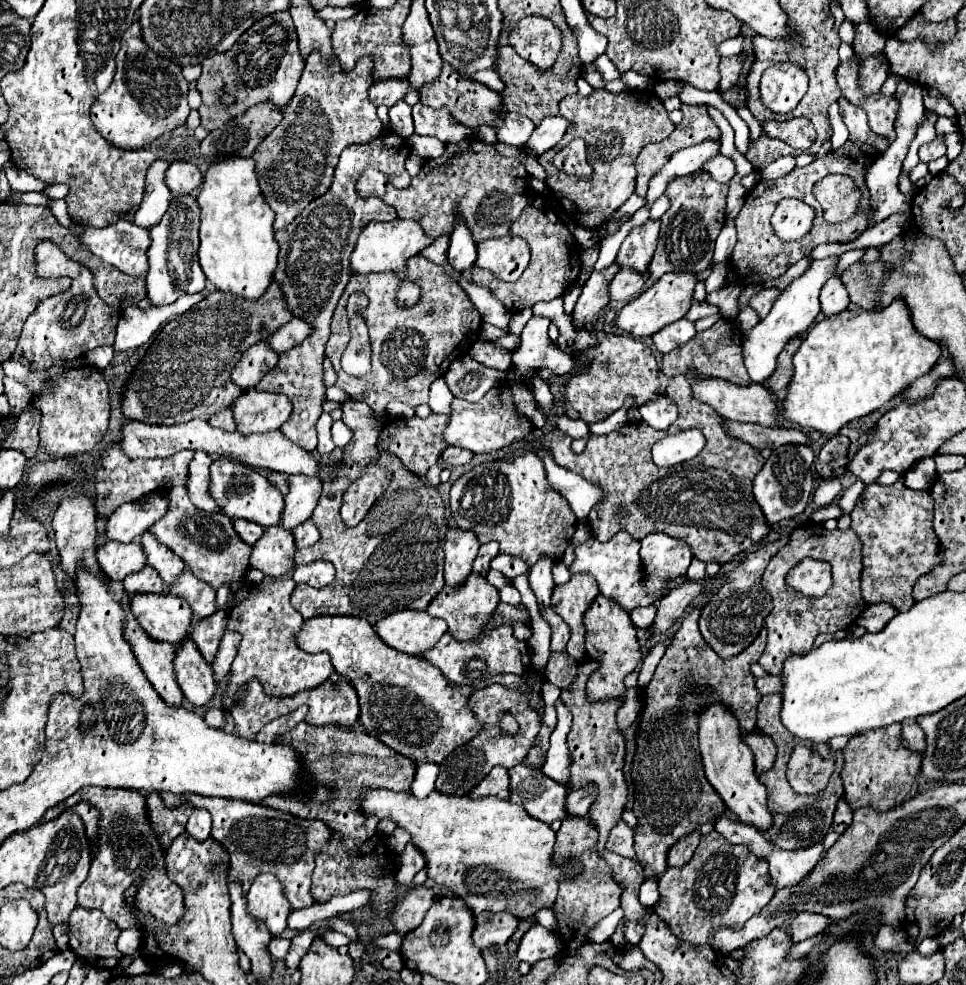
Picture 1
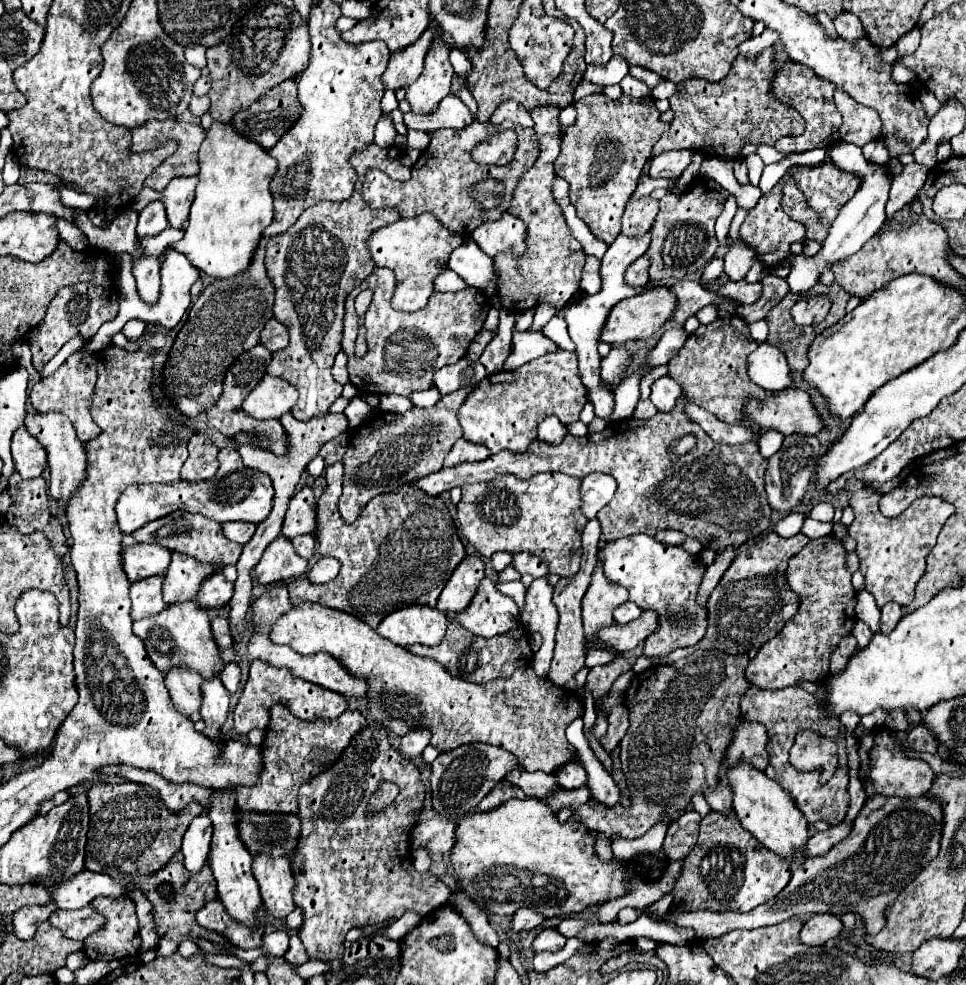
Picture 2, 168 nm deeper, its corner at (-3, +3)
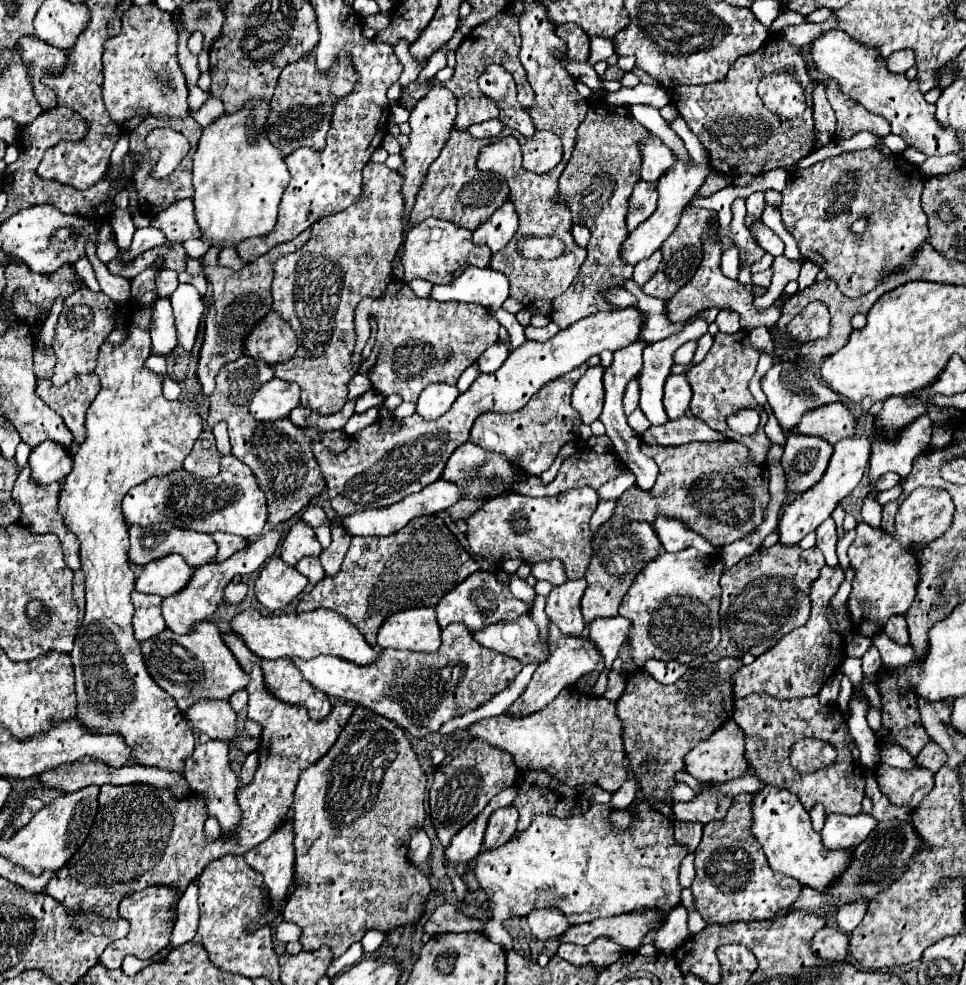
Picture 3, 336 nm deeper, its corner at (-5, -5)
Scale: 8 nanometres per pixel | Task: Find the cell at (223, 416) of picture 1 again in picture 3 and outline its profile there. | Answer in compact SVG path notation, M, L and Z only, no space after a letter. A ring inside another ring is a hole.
M249 355L225 365L215 379L217 387L211 395L209 419L223 419L229 425L233 455L241 459L245 465L249 465L251 471L255 473L259 487L267 495L269 523L277 525L293 517L295 513L299 513L325 487L321 467L317 465L317 459L311 451L313 443L321 441L331 453L337 455L349 447L349 437L345 433L329 435L329 433L321 433L315 429L297 429L291 421L281 421L275 425L275 429L271 429L271 425L263 425L255 421L253 417L249 417L247 407L255 393L255 383L265 383L269 379L273 379L273 367Z

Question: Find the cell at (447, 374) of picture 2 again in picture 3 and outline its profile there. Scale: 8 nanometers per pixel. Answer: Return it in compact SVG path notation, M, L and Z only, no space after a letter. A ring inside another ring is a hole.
M433 383L419 395L417 413L425 419L437 419L439 415L447 413L447 409L453 405L457 395L459 395L457 385Z

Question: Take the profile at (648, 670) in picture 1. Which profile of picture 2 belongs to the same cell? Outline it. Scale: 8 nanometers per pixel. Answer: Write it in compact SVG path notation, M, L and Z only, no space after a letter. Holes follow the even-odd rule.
M631 535L607 543L599 551L599 559L603 561L605 577L627 587L629 601L659 615L659 637L645 639L643 655L665 657L679 647L697 645L705 637L707 611L697 603L697 591L707 567L699 555L689 555L683 547L663 545L649 535Z

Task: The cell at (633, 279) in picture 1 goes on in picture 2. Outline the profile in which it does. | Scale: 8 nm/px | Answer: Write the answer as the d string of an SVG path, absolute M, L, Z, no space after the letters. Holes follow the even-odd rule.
M643 255L643 257L635 259L635 261L627 267L627 271L625 271L625 281L627 281L629 285L633 285L633 287L645 285L645 283L649 281L647 271L649 271L649 257Z

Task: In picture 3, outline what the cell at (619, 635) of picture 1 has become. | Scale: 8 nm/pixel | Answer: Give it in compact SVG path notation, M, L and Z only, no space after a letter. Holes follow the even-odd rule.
M611 517L605 525L601 525L597 535L593 537L593 559L585 573L587 589L581 601L585 623L589 625L591 621L601 617L617 617L621 599L633 583L639 567L645 565L645 561L657 557L657 553L659 537L655 535L651 525L645 525L641 521L621 521L621 517Z

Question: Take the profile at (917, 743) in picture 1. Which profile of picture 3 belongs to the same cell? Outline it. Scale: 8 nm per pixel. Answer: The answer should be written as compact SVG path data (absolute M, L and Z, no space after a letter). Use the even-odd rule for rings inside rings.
M929 741L921 749L921 753L917 755L917 765L925 767L925 769L929 769L933 773L937 773L945 765L945 751L939 745L935 745L933 741Z

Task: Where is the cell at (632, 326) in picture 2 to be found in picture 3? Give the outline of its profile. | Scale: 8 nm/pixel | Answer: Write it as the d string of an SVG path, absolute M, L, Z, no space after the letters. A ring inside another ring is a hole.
M635 307L601 311L597 315L585 317L561 329L553 339L545 343L525 341L519 349L511 351L507 361L495 373L481 373L471 383L471 387L457 397L451 409L439 419L425 421L417 413L401 419L383 417L377 423L355 433L351 437L349 449L341 455L331 455L321 443L315 443L313 453L327 481L329 501L335 511L333 529L337 531L333 535L333 543L319 555L325 575L335 577L339 573L351 543L351 537L345 537L347 533L341 527L343 517L365 509L389 507L401 501L403 497L421 491L425 485L441 479L447 457L453 453L453 449L457 449L457 445L469 441L471 425L481 413L485 411L511 413L521 409L531 399L531 395L537 393L545 383L583 365L589 357L599 355L603 351L617 351L639 341L643 321L645 321L643 311Z

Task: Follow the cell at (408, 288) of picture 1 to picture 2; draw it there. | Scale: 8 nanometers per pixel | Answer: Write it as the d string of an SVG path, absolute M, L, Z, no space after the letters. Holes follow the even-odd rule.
M421 213L415 219L399 219L393 225L387 225L375 231L367 243L377 267L387 267L397 275L397 287L391 299L391 305L399 311L417 311L425 307L427 297L433 293L433 279L447 265L449 255L457 249L463 239L457 233L451 233L433 213Z

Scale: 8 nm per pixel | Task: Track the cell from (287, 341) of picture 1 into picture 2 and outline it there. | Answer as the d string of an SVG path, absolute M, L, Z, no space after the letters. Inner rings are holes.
M271 319L271 321L267 321L267 325L259 337L259 343L263 347L267 347L271 353L279 351L289 343L289 331L283 323L279 323L277 319Z

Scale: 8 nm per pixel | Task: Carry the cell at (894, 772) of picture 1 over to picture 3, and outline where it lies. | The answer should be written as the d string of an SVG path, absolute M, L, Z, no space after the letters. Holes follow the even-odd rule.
M879 763L875 769L875 779L881 793L897 807L907 805L915 809L923 801L923 797L933 789L933 773L923 767L903 771L903 769Z

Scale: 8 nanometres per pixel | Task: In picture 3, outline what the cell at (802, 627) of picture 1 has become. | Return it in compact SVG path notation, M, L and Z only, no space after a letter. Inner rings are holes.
M825 565L821 569L809 593L811 597L809 621L803 627L787 633L773 649L765 651L751 665L745 665L735 673L733 677L735 699L747 697L751 693L767 693L775 699L801 699L801 697L813 697L821 691L829 675L837 671L845 651L845 639L841 633L837 633L831 627L831 619L829 619L829 611L831 611L829 603L843 581L845 581L845 575L841 565L835 565L835 567Z

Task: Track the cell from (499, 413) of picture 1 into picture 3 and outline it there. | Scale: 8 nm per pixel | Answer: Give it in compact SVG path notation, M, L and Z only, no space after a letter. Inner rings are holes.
M587 365L565 373L565 385L543 385L519 411L483 413L471 427L471 443L505 455L515 469L525 469L529 475L541 475L553 463L559 447L579 437L579 427L583 421L571 405L571 391L585 371Z

